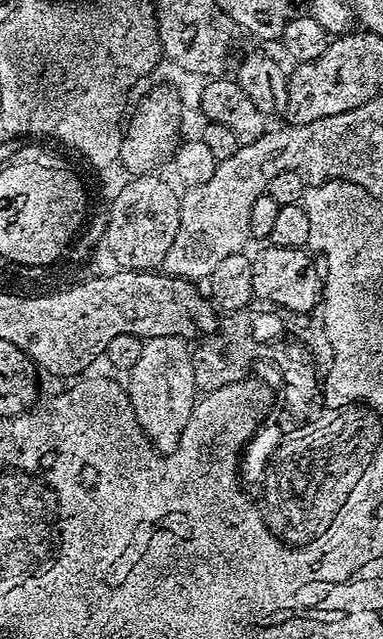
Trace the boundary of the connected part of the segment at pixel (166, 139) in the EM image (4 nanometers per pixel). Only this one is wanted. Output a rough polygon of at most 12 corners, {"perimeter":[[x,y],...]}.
{"perimeter":[[154,87],[129,112],[127,176],[161,172],[178,152],[182,99]]}

